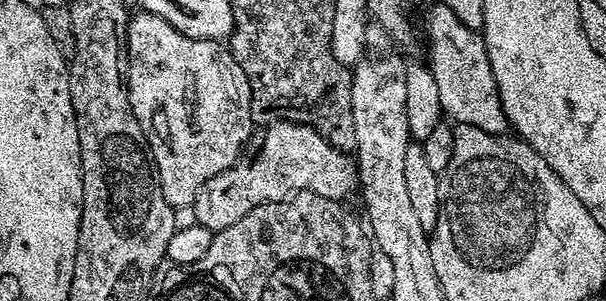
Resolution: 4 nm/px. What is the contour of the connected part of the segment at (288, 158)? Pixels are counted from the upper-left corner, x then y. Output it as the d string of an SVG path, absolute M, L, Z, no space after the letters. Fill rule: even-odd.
M281 119L269 123L258 150L247 148L236 164L220 171L220 175L212 175L212 179L200 187L192 206L197 224L217 231L244 219L252 207L284 201L296 193L315 193L342 201L358 189L358 166L349 152L334 148L310 125Z

